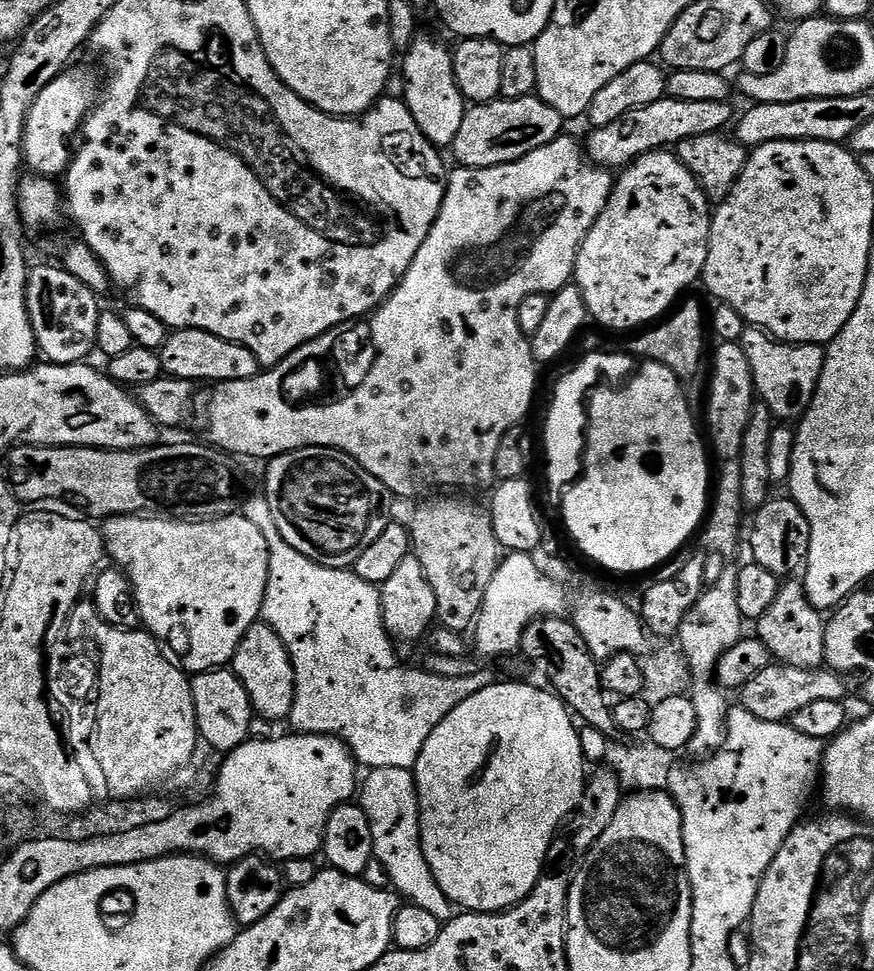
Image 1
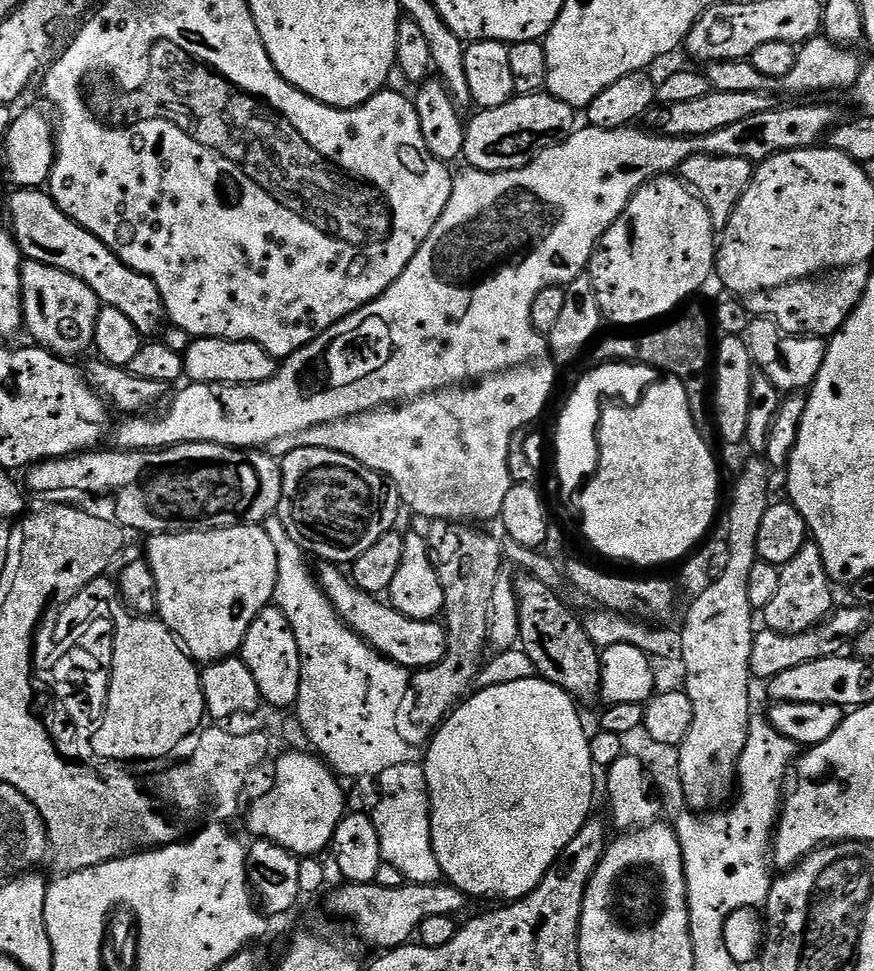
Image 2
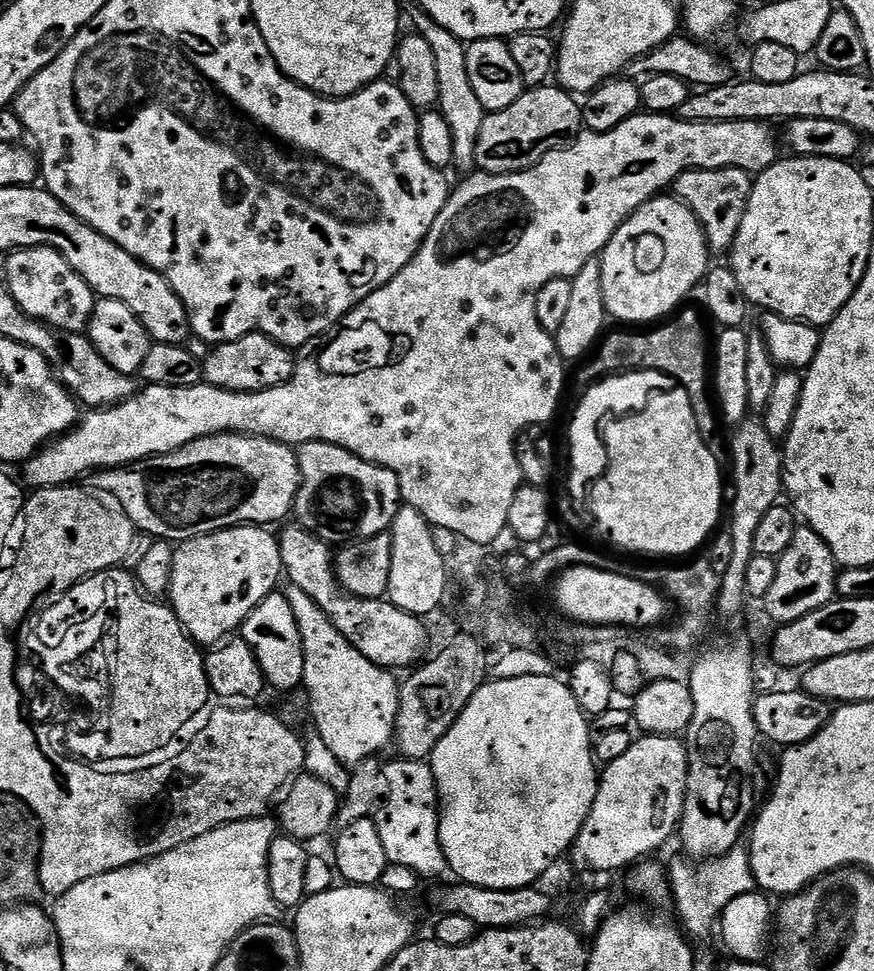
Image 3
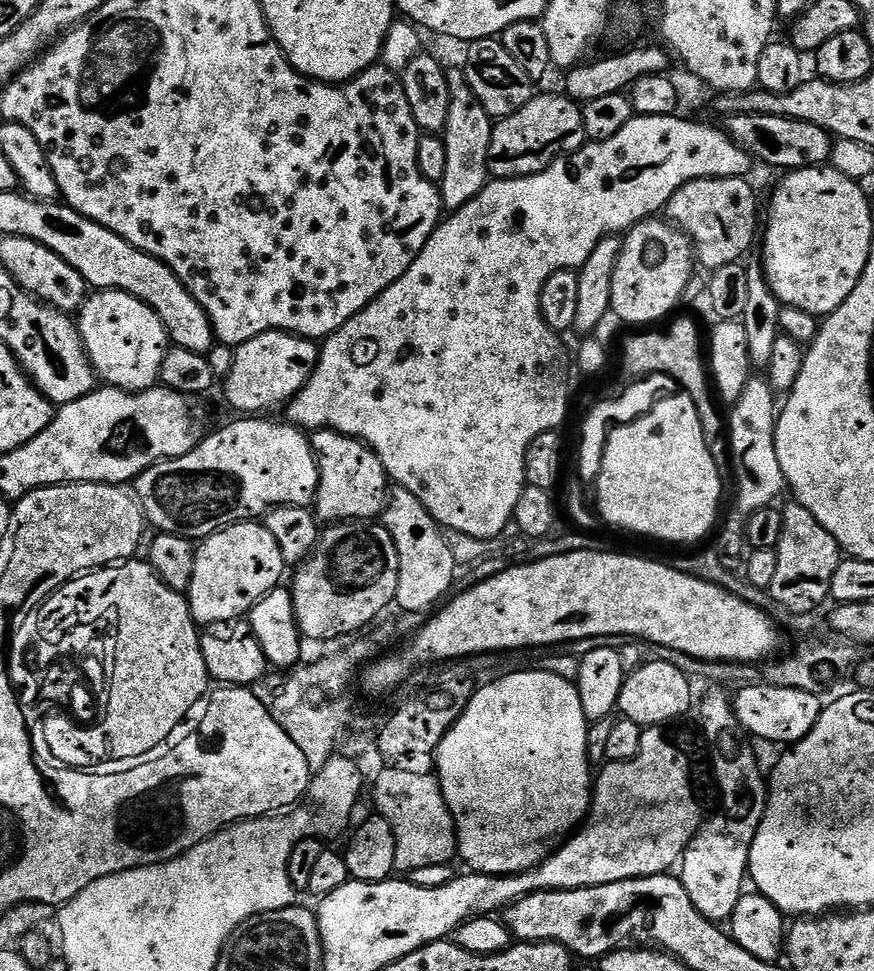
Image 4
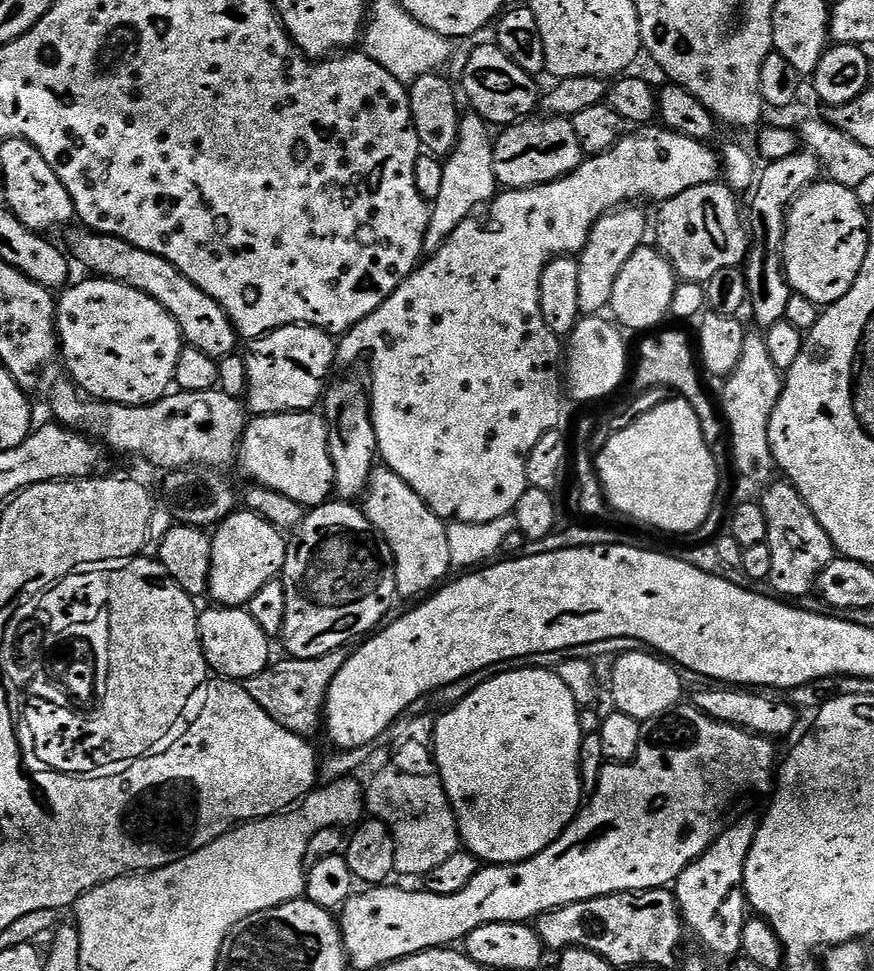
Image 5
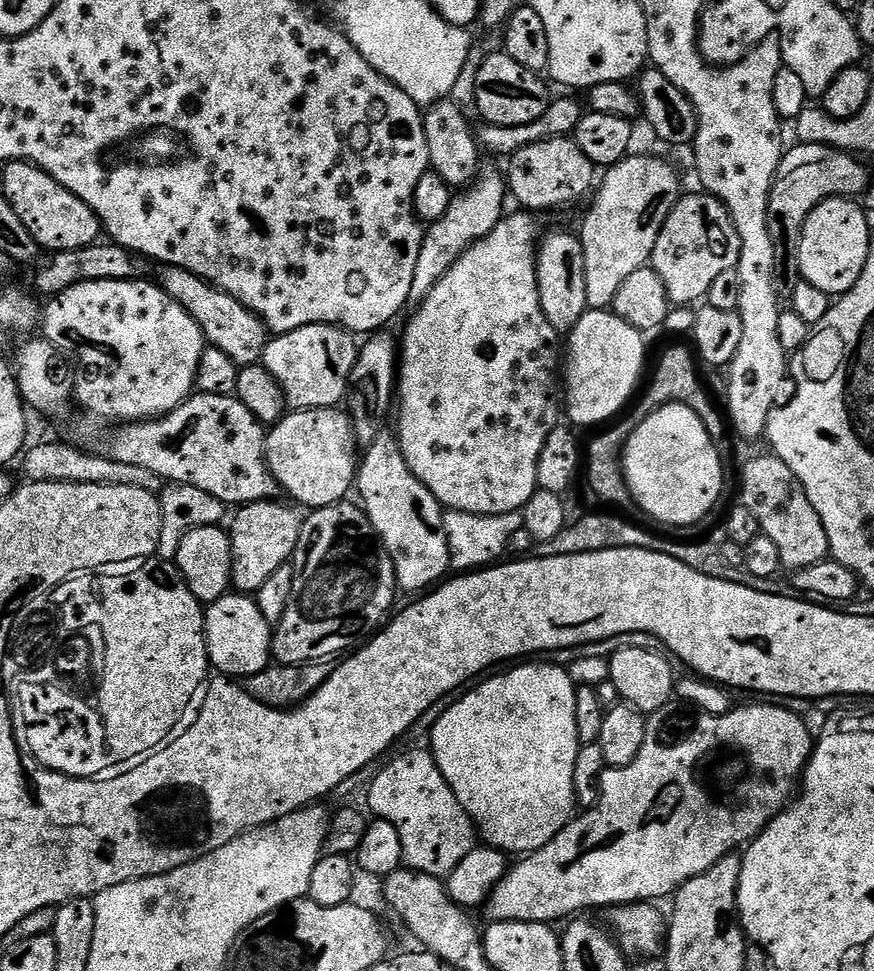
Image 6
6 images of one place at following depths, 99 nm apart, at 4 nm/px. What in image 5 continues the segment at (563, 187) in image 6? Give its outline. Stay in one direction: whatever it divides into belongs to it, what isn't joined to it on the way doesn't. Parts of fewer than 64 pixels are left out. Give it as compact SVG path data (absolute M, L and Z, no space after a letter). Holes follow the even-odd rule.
M549 115L548 120L529 118L503 129L495 137L494 172L497 185L505 189L532 188L568 176L586 159L582 142L571 119Z

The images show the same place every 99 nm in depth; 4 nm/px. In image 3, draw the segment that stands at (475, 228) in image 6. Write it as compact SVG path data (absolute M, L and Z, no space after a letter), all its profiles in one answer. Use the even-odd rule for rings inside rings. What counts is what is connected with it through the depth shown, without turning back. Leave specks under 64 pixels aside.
M412 2L412 5L407 5L406 12L412 15L412 20L416 23L415 31L422 38L426 38L426 42L430 42L430 47L434 49L434 58L438 69L438 86L440 94L440 103L438 110L446 118L446 122L450 126L450 138L454 138L454 158L453 165L458 169L461 168L461 173L468 174L476 168L476 151L478 150L478 134L482 134L482 122L486 115L482 102L478 102L478 94L474 94L474 86L470 86L470 73L466 71L466 54L468 53L465 41L460 40L454 34L450 34L450 30L446 30L442 26L438 26L438 22L434 22L419 3Z

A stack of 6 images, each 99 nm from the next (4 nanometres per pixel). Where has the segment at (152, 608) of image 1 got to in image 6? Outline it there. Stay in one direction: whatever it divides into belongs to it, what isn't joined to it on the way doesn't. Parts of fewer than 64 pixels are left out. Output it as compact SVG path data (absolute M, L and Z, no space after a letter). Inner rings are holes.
M279 499L259 500L243 505L236 517L231 517L232 528L232 582L235 591L240 594L254 594L278 570L278 566L293 559L300 541L300 531L305 522L299 507L291 503L280 504Z

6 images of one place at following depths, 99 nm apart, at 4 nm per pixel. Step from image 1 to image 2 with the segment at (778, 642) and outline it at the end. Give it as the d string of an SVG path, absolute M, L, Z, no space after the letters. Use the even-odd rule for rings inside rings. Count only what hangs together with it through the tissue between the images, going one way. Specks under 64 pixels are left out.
M809 542L790 558L790 562L779 565L780 577L778 578L778 591L774 593L770 606L762 609L763 627L775 632L785 632L793 636L805 632L820 623L829 612L833 611L832 579L826 574L822 562L822 550L815 542Z

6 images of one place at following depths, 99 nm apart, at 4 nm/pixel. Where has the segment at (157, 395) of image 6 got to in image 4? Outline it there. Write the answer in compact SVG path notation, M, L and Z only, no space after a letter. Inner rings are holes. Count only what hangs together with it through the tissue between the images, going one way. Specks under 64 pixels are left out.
M93 291L78 310L78 327L96 375L105 385L124 392L157 387L162 358L166 358L170 341L162 318L146 302L128 292Z

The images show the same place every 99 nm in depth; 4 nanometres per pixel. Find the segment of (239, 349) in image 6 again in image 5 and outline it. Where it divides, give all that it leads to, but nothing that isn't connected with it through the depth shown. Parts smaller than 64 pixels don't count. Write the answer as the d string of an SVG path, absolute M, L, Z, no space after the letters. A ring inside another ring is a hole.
M83 231L70 233L68 244L72 247L71 255L76 255L92 271L89 273L105 280L129 284L132 288L142 290L142 294L157 300L178 322L185 341L191 347L202 350L202 354L210 354L210 358L217 362L237 351L238 333L226 310L217 300L210 298L210 294L194 286L194 282L190 282L186 274L182 274L173 264L166 262L166 258L135 248L130 242L117 236L102 236L99 232Z

